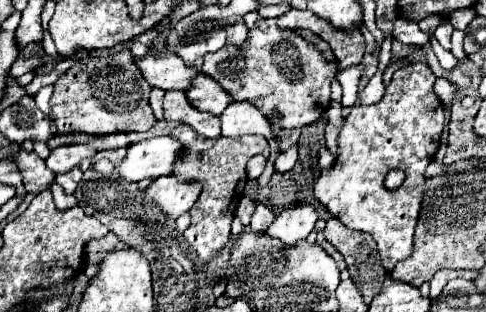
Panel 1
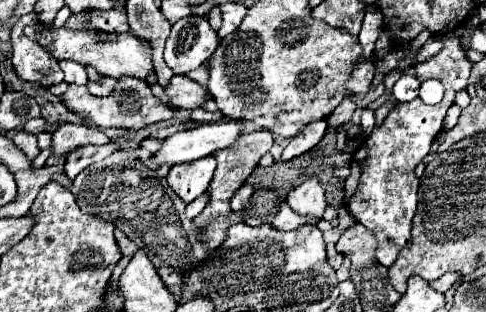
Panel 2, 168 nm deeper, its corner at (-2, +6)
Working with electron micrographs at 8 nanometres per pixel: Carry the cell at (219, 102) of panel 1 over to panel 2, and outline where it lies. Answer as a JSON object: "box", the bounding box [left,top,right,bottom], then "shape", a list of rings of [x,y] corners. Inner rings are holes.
{"box":[164,75,206,109],"shape":[[[172,75],[170,85],[164,89],[172,107],[178,109],[196,109],[204,105],[206,91],[186,75]]]}

